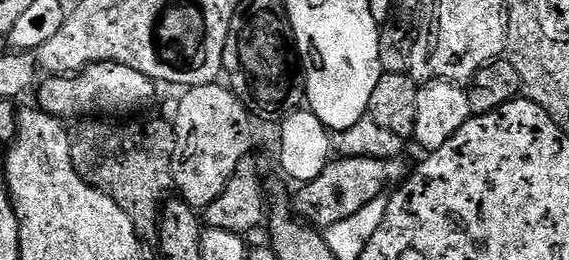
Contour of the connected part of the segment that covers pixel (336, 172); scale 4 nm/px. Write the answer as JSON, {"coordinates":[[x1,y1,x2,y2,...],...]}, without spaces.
{"coordinates":[[335,157,327,162,324,172,320,172,316,180,297,187,298,195,292,198,294,213,303,222,325,232,330,226,347,220,348,216,355,215,360,208,364,208,372,200,405,182,408,177,406,161,405,157,388,160]]}

